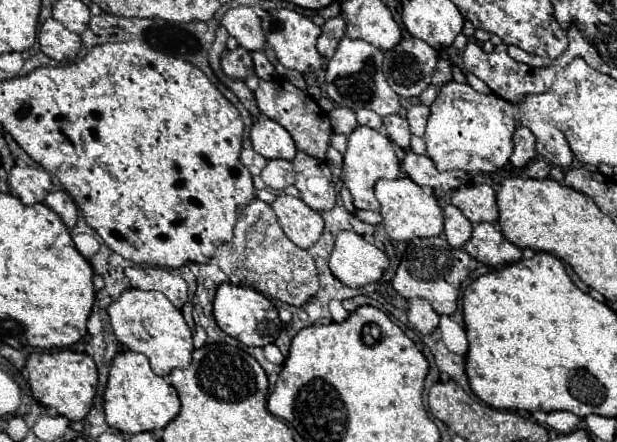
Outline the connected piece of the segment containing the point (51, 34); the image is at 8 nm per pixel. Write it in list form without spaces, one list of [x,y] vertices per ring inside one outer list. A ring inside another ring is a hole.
[[[48,17],[40,31],[38,31],[40,49],[56,59],[56,61],[68,61],[80,51],[80,35],[70,33],[58,19]]]

